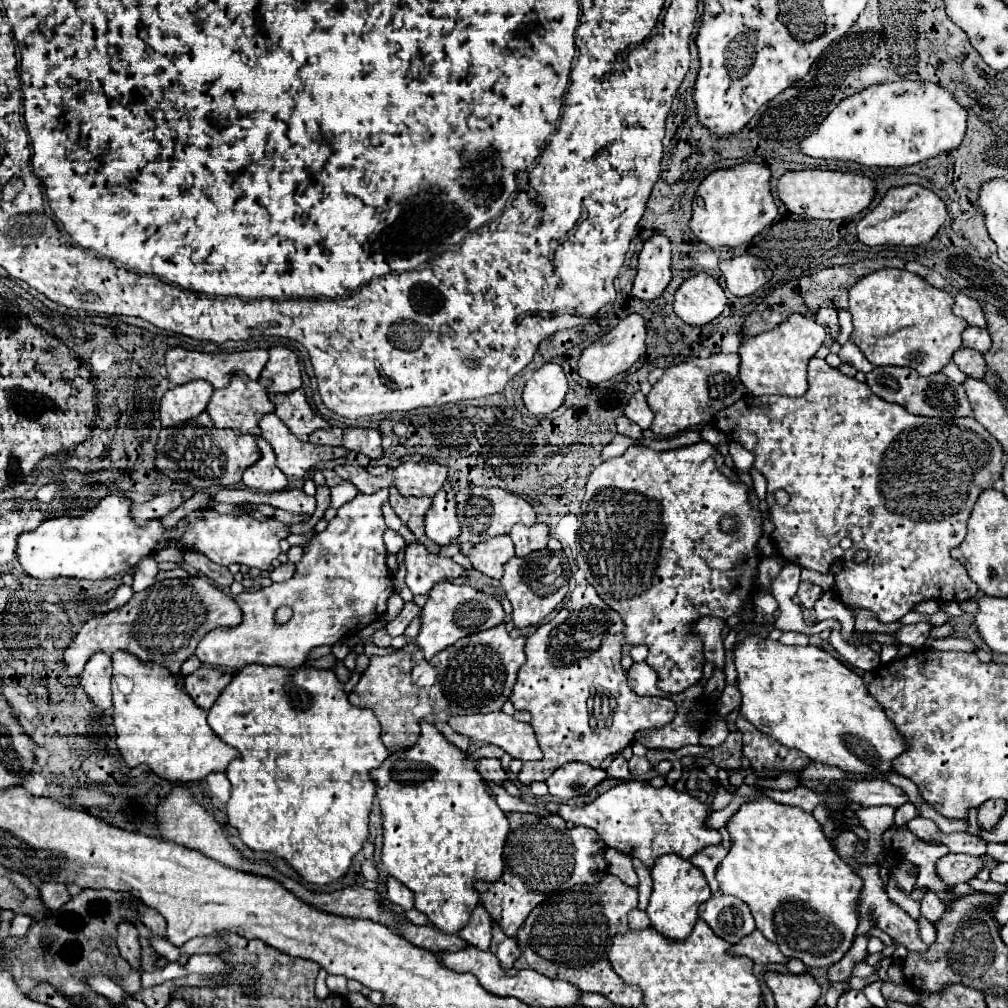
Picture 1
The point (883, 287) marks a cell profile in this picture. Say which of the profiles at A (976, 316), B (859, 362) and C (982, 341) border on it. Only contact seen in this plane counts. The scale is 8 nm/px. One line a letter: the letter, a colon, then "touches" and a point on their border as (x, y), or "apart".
A: touches (958, 315)
B: touches (862, 353)
C: touches (961, 336)

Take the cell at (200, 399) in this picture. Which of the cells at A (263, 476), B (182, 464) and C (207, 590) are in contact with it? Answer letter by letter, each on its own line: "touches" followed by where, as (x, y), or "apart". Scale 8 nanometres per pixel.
A: apart
B: touches (184, 421)
C: apart

